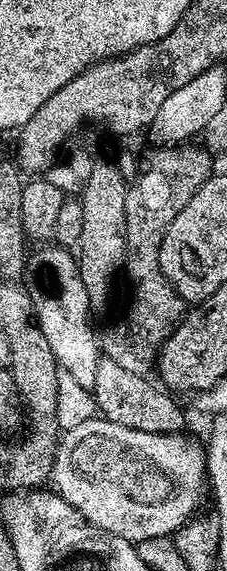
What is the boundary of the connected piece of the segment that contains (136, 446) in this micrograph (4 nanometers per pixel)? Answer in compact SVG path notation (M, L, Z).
M96 417L62 432L59 446L55 448L50 482L57 494L69 501L69 505L73 505L73 509L81 512L93 525L138 545L149 537L171 535L202 508L199 506L203 498L209 495L205 486L206 470L204 444L190 439L187 433L125 429L125 425Z

